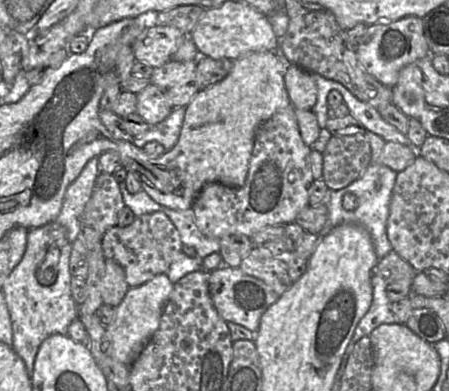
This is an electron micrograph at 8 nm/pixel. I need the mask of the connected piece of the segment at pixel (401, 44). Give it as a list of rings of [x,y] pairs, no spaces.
[[[406,16],[390,23],[369,25],[356,48],[360,64],[376,80],[392,88],[397,83],[402,68],[421,58],[431,56],[423,25],[423,18],[418,16]]]

